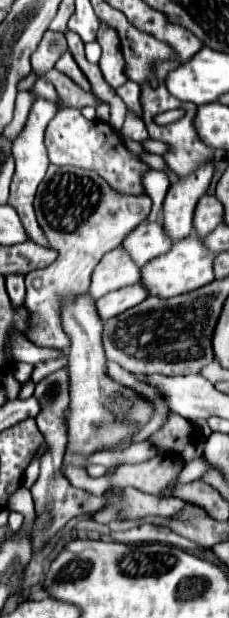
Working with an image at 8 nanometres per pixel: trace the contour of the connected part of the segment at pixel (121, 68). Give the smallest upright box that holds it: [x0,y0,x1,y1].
[98,23,128,89]

